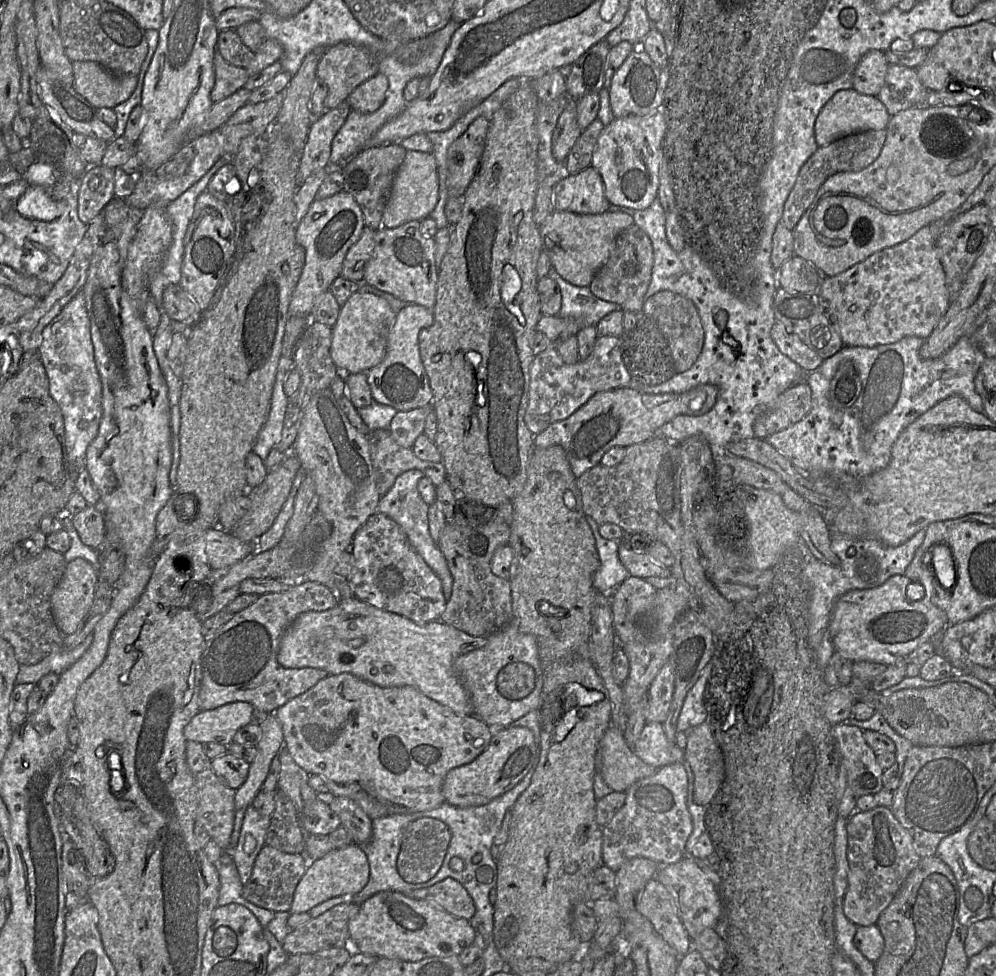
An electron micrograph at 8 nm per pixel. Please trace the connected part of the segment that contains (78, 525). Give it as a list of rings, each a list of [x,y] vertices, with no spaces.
[[[87,505],[70,518],[70,523],[86,546],[99,549],[105,540],[105,518],[100,506]]]

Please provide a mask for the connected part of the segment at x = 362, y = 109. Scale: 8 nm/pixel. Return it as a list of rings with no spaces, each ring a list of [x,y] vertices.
[[[381,73],[356,87],[347,98],[352,110],[360,113],[372,113],[384,102],[388,89],[388,79]]]

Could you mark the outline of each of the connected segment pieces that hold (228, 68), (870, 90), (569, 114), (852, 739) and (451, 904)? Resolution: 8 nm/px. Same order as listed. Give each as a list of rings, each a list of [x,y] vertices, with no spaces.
[[[217,45],[214,52],[214,71],[215,85],[211,91],[211,99],[213,103],[220,102],[238,91],[239,89],[243,88],[250,77],[246,68],[237,67],[229,64],[217,50]]]
[[[872,49],[859,60],[853,75],[853,89],[860,94],[878,96],[885,83],[888,61],[884,51]]]
[[[569,98],[552,135],[552,154],[557,161],[565,162],[581,132],[577,124],[577,101]]]
[[[844,722],[832,725],[831,734],[836,741],[841,765],[845,768],[847,782],[855,797],[879,792],[884,786],[884,770],[865,741],[863,730]]]
[[[446,878],[430,887],[416,889],[405,895],[413,899],[434,902],[456,917],[469,920],[475,913],[472,898],[462,884],[453,878]]]

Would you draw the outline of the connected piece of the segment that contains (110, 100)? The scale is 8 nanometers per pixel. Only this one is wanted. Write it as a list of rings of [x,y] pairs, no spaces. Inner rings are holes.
[[[74,61],[75,90],[95,108],[112,108],[128,100],[134,92],[138,76],[117,75],[93,61]]]

